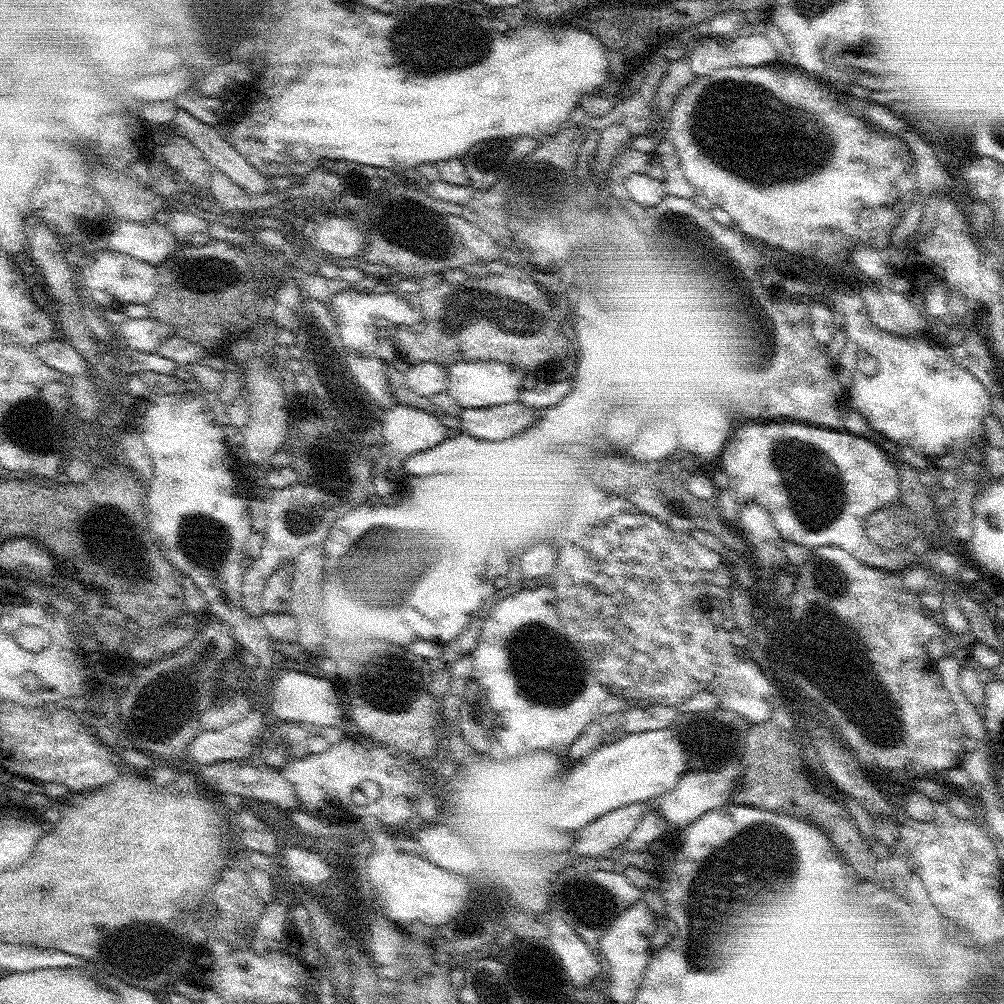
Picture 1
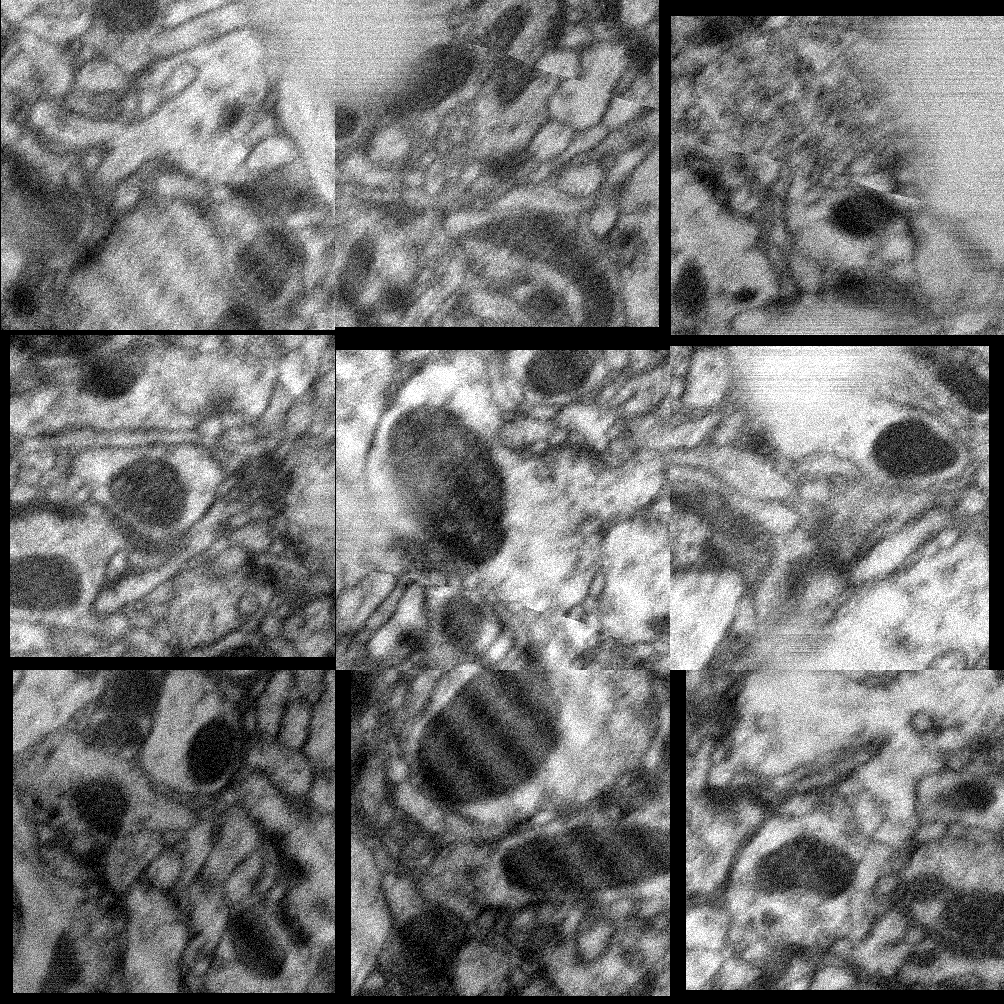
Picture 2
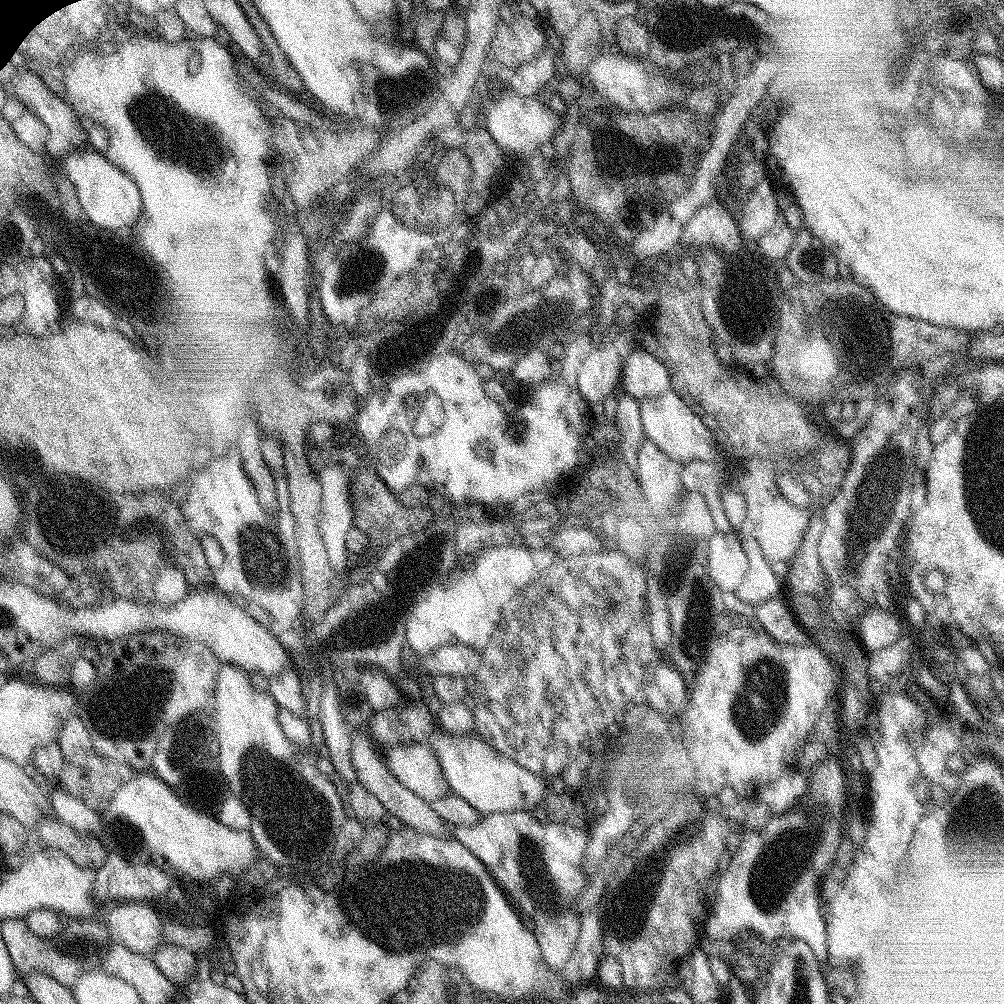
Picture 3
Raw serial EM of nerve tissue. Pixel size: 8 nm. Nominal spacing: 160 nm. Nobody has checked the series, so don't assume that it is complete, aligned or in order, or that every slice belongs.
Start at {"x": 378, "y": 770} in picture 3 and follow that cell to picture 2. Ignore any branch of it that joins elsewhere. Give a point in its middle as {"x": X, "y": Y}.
{"x": 352, "y": 611}

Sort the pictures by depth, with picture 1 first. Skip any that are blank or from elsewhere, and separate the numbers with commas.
1, 2, 3

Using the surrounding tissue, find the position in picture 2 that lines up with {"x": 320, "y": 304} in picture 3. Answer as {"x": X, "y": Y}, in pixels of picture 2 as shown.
{"x": 954, "y": 473}

